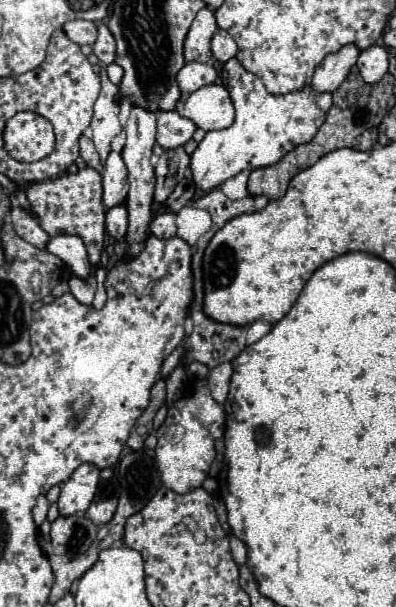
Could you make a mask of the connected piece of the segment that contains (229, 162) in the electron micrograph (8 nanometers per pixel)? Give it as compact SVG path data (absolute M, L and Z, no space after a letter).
M231 58L223 64L223 76L237 116L233 126L207 132L207 136L191 154L189 168L193 172L193 182L203 192L221 186L225 180L237 176L243 170L251 172L255 168L273 166L283 158L281 150L289 152L295 146L309 142L325 120L325 114L317 108L315 100L309 98L309 86L285 96L273 96L265 90L263 82L255 74L241 66L237 58Z

